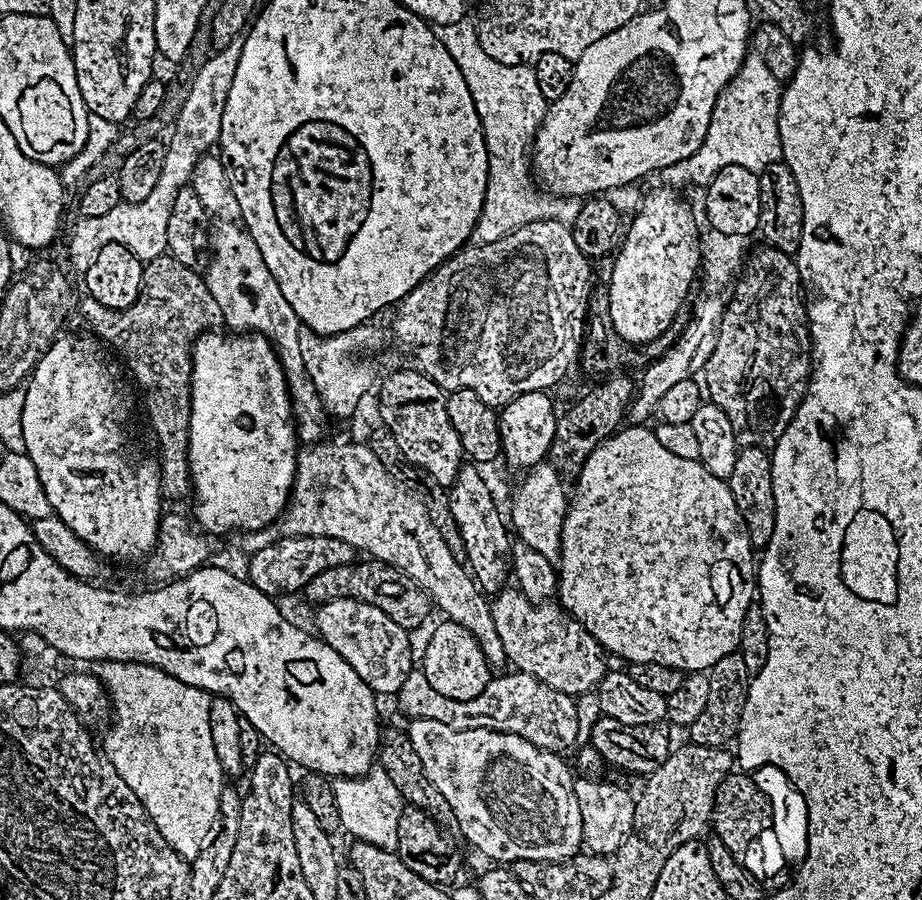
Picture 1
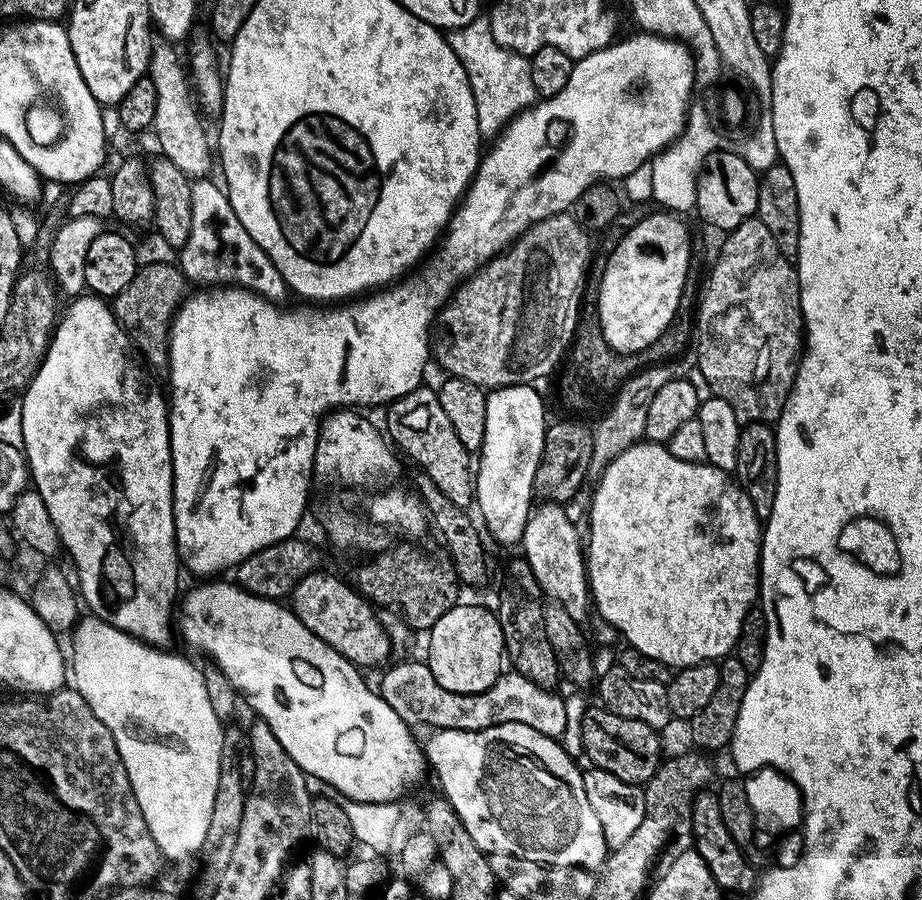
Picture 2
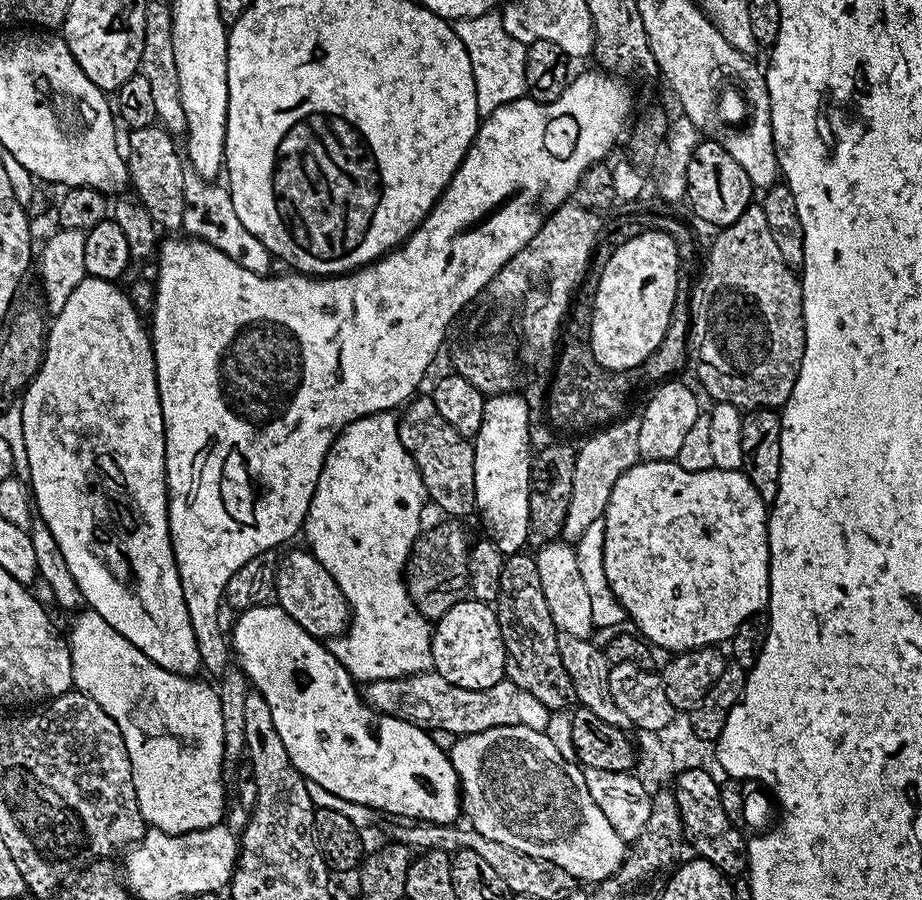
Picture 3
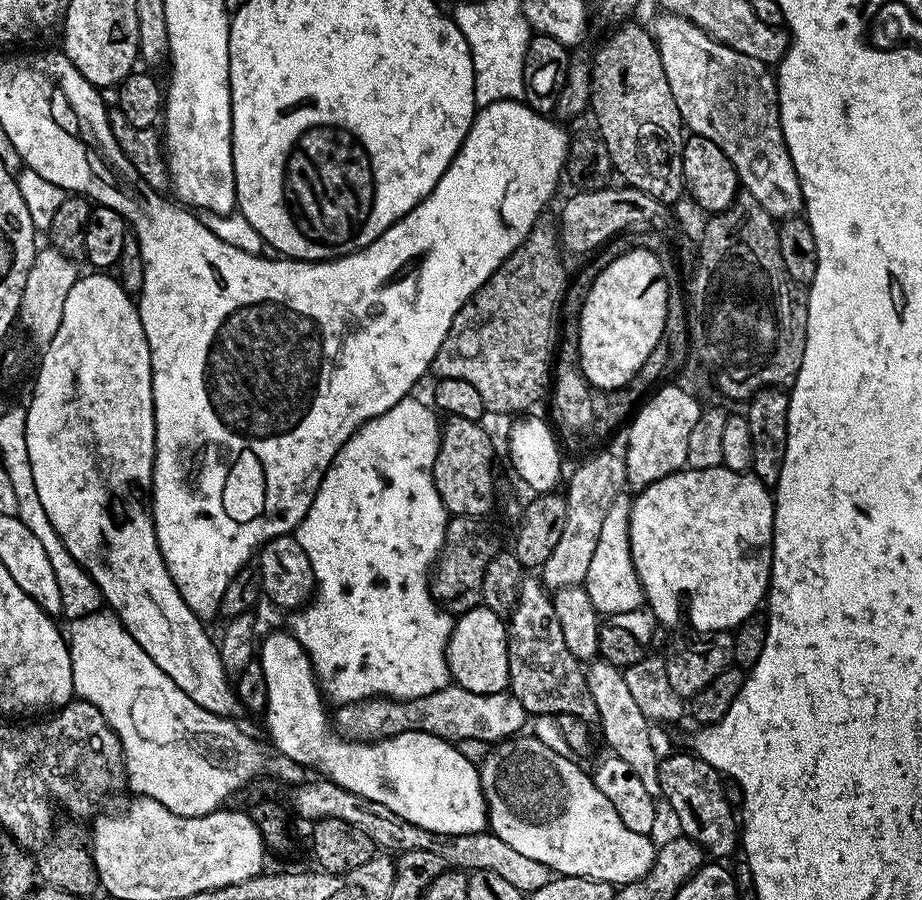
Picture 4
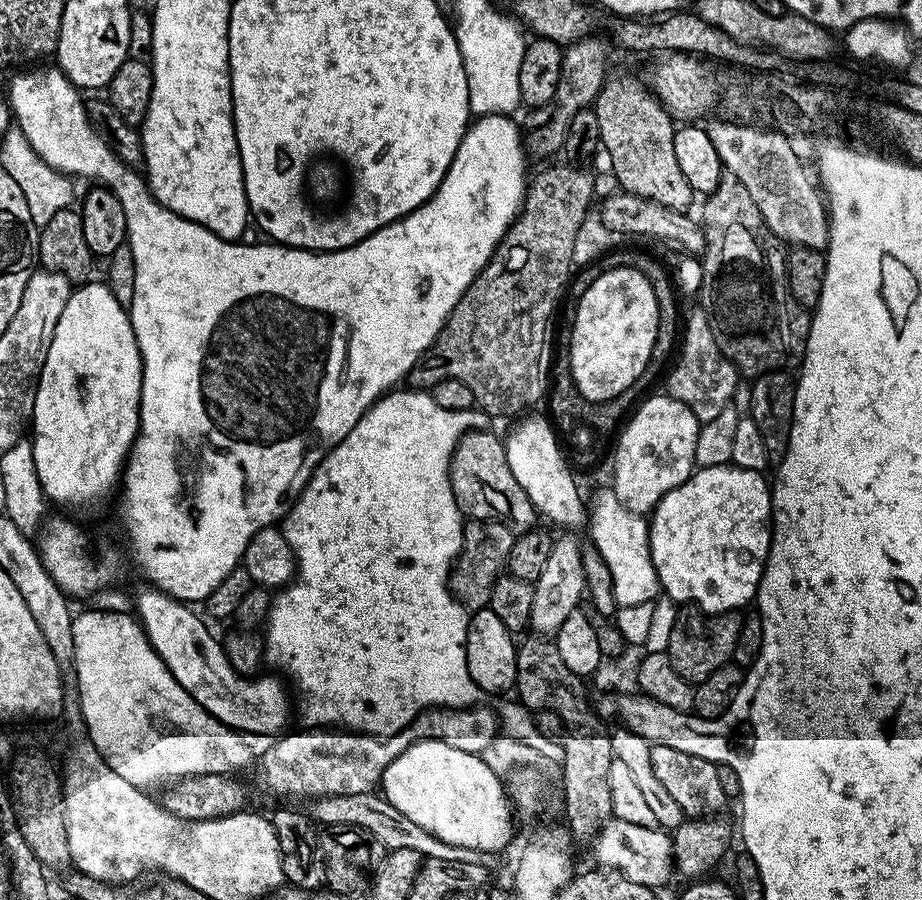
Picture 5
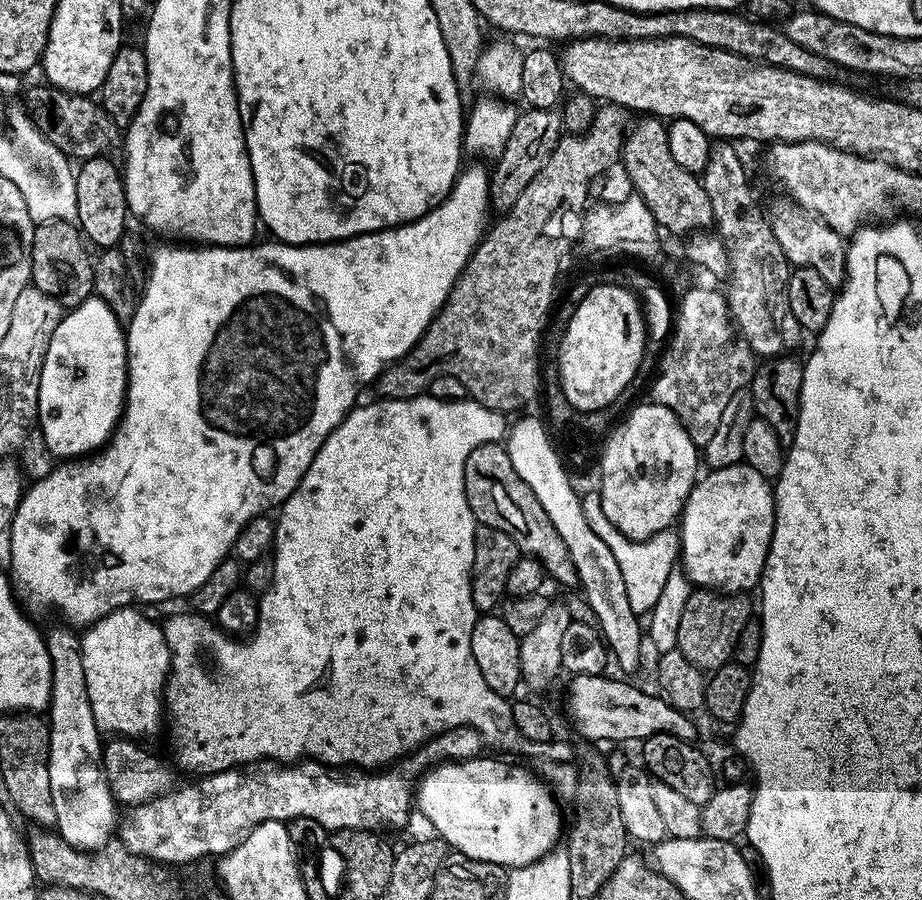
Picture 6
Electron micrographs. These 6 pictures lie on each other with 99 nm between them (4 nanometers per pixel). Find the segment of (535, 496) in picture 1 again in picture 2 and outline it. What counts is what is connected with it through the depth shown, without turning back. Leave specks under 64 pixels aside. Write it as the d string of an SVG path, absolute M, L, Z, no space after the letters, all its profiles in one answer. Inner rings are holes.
M544 502L541 505L541 508L540 505L533 507L529 521L526 522L522 541L523 559L528 561L534 578L550 597L551 603L562 606L570 618L587 621L588 608L590 612L593 602L588 587L588 566L582 533L576 528L577 521L568 517L561 505L555 502Z

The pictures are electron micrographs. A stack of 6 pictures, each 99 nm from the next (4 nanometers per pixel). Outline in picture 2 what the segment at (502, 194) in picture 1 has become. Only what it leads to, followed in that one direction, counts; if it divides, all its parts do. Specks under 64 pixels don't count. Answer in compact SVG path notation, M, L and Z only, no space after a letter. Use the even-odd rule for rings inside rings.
M484 34L478 37L469 46L468 56L466 52L463 61L472 87L472 97L476 103L476 117L481 137L499 137L515 116L537 103L538 97L534 90L529 59L516 54L502 54L500 45L492 39L491 35Z

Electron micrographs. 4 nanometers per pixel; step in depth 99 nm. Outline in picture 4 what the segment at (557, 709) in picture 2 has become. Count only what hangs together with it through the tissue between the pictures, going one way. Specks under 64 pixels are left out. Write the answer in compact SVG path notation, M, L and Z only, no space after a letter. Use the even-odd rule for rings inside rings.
M449 686L434 694L426 694L413 700L389 700L387 696L371 696L369 700L359 700L357 704L342 704L335 709L334 724L345 737L359 738L364 742L372 742L385 736L397 736L400 732L429 732L449 742L460 740L507 740L525 731L529 723L529 709L511 691L505 690L498 694L474 694L459 686Z

